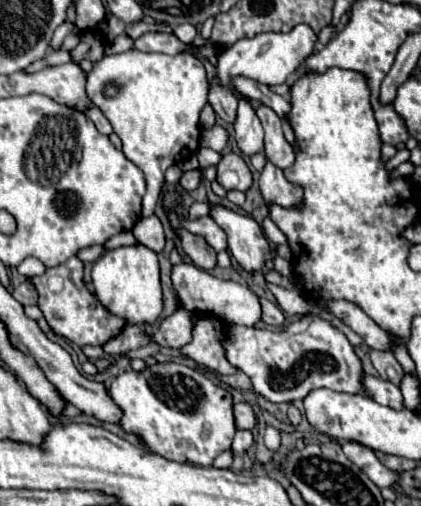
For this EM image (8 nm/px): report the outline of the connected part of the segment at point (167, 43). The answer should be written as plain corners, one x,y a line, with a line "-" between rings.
147,32
145,36
135,40
135,48
141,52
163,52
163,54
179,54
185,52
185,46
173,34
163,32

